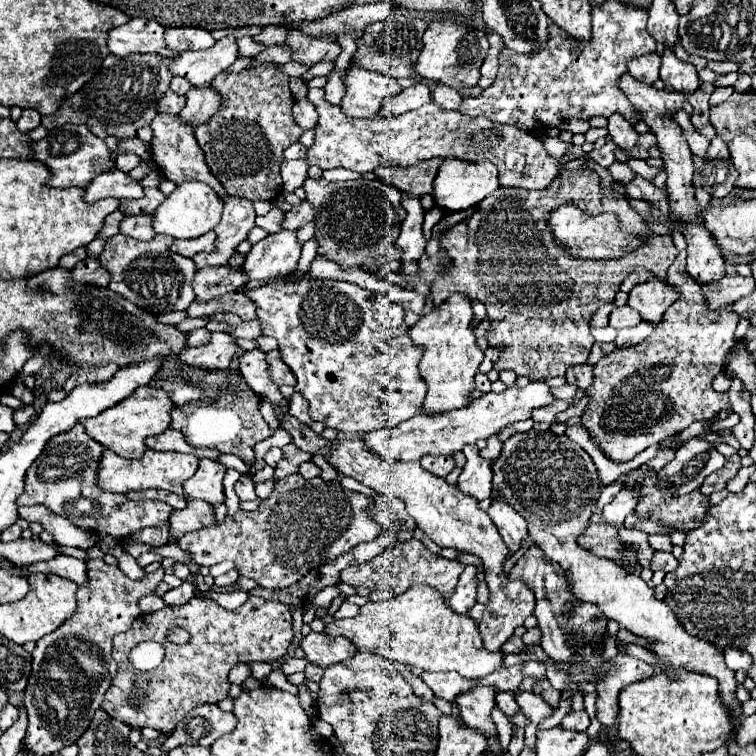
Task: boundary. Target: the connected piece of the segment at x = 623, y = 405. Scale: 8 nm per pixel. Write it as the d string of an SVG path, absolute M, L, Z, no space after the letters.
M686 251L678 253L674 263L668 267L666 279L680 291L680 299L670 305L668 313L664 313L662 323L646 341L626 349L614 349L612 353L602 357L594 365L594 379L586 391L590 401L582 413L582 425L590 431L596 445L612 461L618 463L630 461L646 447L666 441L670 433L676 435L695 421L712 419L720 409L730 409L728 393L716 393L712 389L712 379L724 371L726 353L734 345L734 331L740 319L734 311L734 303L724 305L716 311L708 309L702 287L686 273Z

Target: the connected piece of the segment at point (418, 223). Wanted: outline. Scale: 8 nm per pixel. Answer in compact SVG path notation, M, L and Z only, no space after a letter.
M402 191L402 207L406 209L406 219L402 221L398 245L404 249L404 273L416 273L416 261L426 247L426 239L422 235L424 223L424 209L418 197L410 197Z

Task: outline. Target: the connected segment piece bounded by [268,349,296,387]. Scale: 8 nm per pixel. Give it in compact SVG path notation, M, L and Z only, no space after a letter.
M280 349L268 351L268 363L272 369L272 379L276 381L276 385L296 385L296 375L292 375L292 371L288 369L288 365L282 361Z

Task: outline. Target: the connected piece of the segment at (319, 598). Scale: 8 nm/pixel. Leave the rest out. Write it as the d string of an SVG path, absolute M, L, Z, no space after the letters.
M326 587L324 591L320 591L320 593L314 597L312 605L314 605L314 607L324 607L324 609L328 609L330 603L332 603L332 599L338 597L338 595L340 595L340 593L338 593L336 587Z

